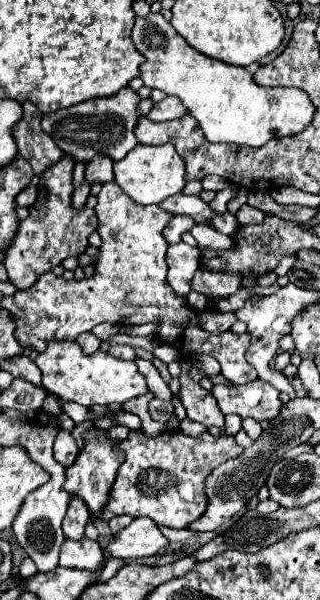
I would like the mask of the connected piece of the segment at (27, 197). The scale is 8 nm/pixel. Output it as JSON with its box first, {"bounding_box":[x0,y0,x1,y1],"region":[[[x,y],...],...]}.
{"bounding_box":[16,184,38,206],"region":[[[28,184],[18,196],[16,196],[16,204],[18,206],[32,206],[34,204],[34,200],[36,200],[36,194],[38,194],[38,188],[34,186],[34,184]]]}

